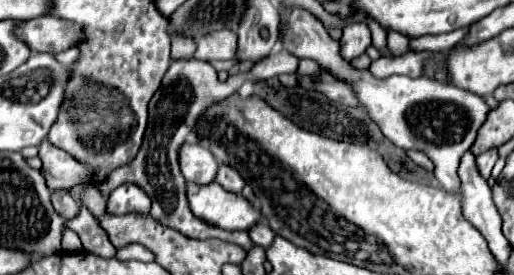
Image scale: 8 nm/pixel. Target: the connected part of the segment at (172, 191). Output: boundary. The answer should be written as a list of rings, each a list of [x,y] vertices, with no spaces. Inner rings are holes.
[[[275,50],[273,54],[269,54],[269,58],[261,58],[247,71],[231,74],[227,82],[217,80],[217,72],[209,62],[203,62],[197,58],[171,60],[169,70],[165,72],[165,76],[161,80],[159,90],[155,92],[155,96],[149,102],[149,124],[147,124],[145,138],[143,138],[137,158],[129,166],[117,168],[101,184],[101,192],[109,194],[117,186],[121,186],[121,182],[137,182],[149,194],[151,214],[161,224],[167,224],[189,238],[197,238],[197,240],[221,238],[221,240],[237,242],[239,246],[245,246],[245,250],[251,250],[253,244],[245,230],[233,230],[233,232],[221,230],[221,228],[209,226],[207,222],[201,222],[199,218],[193,218],[193,214],[189,214],[189,204],[185,198],[185,178],[177,166],[177,150],[181,148],[181,142],[185,142],[187,134],[191,132],[195,118],[199,118],[211,106],[211,102],[219,102],[221,98],[227,98],[229,94],[237,92],[246,81],[257,82],[257,80],[279,76],[279,74],[291,74],[291,72],[297,72],[297,58],[285,50]]]

